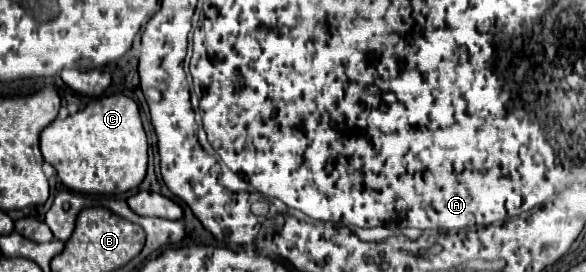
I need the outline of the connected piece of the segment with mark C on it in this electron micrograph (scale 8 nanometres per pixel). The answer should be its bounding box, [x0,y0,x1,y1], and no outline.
[40,94,148,196]

